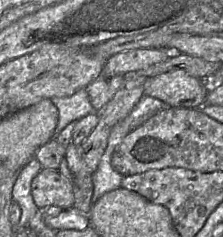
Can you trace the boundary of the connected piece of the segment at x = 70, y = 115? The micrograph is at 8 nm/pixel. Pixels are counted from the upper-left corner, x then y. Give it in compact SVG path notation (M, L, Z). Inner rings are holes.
M80 89L68 97L51 98L58 109L58 123L55 128L55 138L63 128L72 121L78 121L82 117L94 112L86 89Z

